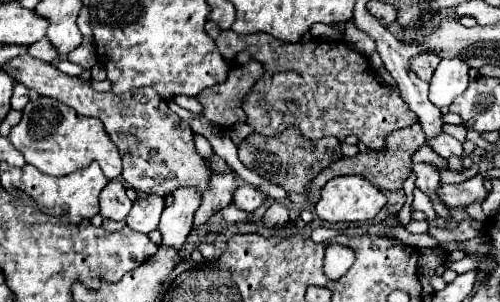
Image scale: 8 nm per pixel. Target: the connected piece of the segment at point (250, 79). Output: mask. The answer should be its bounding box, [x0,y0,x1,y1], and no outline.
[197,61,263,127]

